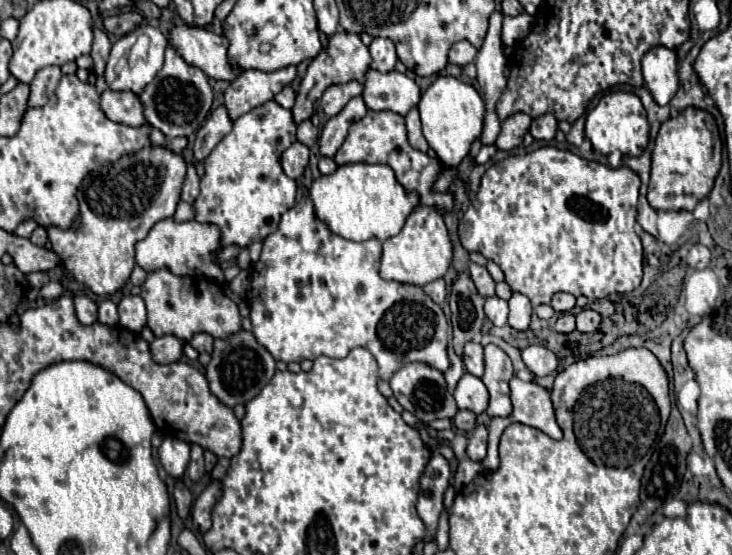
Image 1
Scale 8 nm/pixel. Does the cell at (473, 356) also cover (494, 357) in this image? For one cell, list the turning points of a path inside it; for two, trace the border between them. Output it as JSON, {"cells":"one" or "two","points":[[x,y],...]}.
{"cells":"two","points":[[481,377],[484,374],[485,369],[484,345]]}

